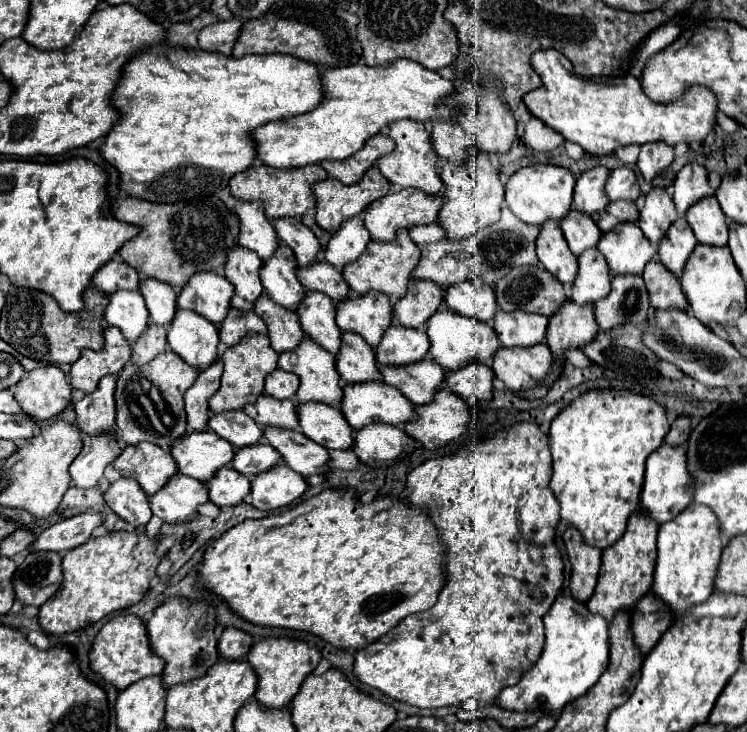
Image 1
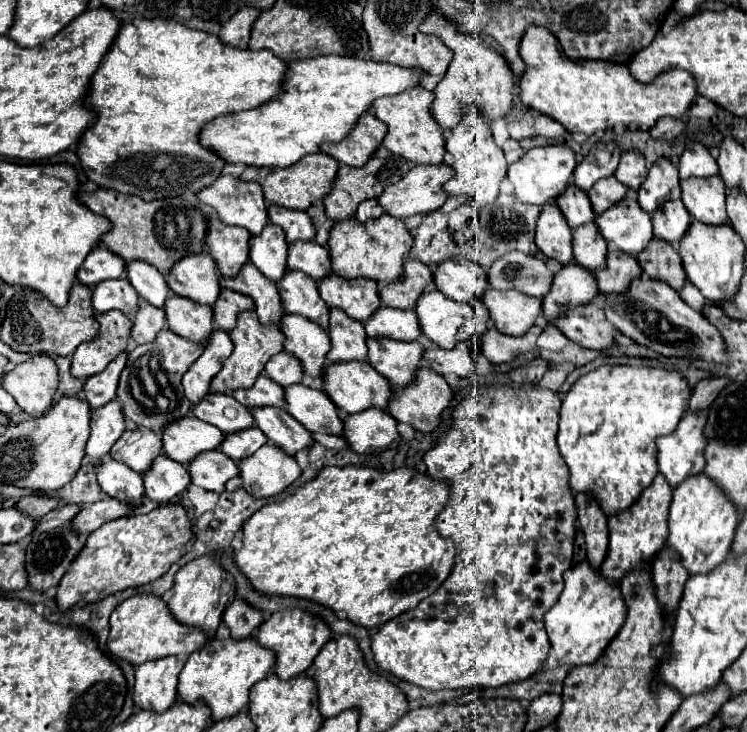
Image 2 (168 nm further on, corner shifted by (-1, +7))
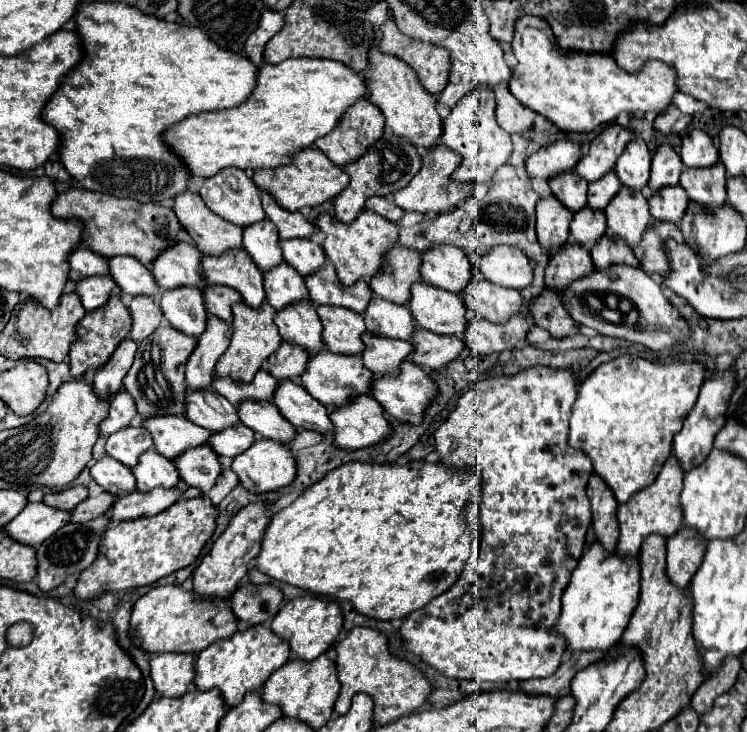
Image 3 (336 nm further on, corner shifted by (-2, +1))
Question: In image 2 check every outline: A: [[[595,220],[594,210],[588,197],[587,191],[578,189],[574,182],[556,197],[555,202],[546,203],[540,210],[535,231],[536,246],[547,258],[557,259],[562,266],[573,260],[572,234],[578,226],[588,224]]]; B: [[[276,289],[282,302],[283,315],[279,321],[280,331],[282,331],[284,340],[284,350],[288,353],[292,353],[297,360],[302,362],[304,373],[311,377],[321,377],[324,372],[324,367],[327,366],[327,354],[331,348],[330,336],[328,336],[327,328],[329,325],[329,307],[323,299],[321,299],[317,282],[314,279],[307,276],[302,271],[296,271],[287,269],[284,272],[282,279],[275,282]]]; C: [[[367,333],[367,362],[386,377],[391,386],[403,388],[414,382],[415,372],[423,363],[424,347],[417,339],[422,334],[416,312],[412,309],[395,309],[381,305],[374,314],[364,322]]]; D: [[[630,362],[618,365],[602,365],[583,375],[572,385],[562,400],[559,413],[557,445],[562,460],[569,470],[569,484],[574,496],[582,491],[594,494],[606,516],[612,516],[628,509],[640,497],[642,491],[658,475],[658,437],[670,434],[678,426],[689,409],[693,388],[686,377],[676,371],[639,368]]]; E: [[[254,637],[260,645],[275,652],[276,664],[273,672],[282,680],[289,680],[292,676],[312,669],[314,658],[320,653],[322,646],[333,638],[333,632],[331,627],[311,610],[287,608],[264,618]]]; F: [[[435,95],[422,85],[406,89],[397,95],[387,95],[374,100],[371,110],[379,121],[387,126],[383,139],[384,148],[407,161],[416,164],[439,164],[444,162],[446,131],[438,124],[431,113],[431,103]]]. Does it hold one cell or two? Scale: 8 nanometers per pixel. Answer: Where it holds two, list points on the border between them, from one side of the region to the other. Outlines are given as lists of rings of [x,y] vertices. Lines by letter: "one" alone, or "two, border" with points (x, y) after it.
A: two, border (555, 202), (567, 223), (573, 229)
B: two, border (285, 314), (297, 313), (306, 316), (326, 328)
C: two, border (367, 337), (384, 336), (395, 340), (416, 340)
D: one
E: one
F: one

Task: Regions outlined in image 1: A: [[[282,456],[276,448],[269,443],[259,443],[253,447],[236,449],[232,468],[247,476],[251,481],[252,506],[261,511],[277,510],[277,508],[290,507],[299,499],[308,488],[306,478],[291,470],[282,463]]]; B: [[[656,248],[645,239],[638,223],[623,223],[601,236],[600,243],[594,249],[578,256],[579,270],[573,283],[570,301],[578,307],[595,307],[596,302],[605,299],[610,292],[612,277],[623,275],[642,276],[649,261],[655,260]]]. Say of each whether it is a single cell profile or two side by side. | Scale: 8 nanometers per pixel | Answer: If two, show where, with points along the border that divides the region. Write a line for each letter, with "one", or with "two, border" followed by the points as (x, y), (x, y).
A: two, border (280, 462), (267, 471), (262, 471), (251, 481)
B: two, border (596, 246), (596, 249), (605, 261), (611, 277)

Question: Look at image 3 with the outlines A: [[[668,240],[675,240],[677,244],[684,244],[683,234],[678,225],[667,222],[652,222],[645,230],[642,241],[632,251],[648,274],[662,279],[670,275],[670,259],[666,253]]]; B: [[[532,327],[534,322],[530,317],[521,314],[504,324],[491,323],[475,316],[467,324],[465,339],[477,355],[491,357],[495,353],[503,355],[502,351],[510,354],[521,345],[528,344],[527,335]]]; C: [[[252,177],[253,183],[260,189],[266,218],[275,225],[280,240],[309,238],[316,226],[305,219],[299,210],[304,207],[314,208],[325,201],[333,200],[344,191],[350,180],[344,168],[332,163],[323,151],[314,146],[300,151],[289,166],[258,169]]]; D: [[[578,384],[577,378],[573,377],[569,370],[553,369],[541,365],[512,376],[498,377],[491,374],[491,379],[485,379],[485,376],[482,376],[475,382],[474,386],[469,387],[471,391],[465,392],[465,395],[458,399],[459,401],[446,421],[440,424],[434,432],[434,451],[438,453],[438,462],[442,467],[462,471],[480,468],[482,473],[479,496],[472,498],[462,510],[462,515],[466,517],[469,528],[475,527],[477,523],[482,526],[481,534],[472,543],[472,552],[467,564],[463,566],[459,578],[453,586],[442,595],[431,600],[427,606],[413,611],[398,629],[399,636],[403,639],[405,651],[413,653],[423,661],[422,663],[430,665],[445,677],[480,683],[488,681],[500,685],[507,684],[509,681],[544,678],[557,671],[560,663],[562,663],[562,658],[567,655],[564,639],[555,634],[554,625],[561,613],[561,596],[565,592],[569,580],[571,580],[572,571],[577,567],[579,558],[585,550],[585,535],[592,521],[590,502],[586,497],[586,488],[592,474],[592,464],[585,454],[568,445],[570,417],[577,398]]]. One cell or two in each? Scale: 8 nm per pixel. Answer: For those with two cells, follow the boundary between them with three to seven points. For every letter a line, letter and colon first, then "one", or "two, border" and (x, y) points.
A: one
B: one
C: two, border (261, 193), (263, 191), (266, 192), (280, 207), (298, 211)
D: one

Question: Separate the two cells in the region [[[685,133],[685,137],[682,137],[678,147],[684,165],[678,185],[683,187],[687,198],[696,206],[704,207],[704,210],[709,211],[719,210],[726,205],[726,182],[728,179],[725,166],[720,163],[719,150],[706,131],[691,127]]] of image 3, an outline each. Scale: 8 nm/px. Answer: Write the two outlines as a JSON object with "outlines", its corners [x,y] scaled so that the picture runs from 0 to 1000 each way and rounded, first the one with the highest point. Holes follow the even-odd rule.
{"outlines":[[[[925,173],[908,201],[916,230],[949,230],[964,221],[963,205],[945,179]]],[[[961,221],[949,230],[916,230],[908,253],[914,255],[920,270],[932,281],[942,283],[942,287],[959,288],[972,280],[973,239],[968,223]]]]}

